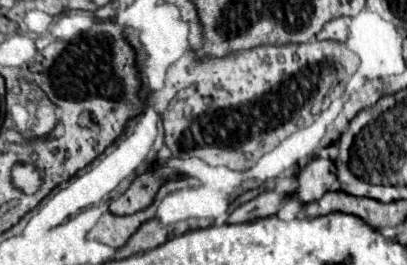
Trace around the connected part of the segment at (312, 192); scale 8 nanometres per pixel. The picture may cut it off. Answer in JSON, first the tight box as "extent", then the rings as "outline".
{"extent":[290,160,336,204],"outline":[[[312,160],[298,170],[296,188],[290,196],[302,204],[310,204],[334,188],[336,176],[332,174],[332,160]]]}

